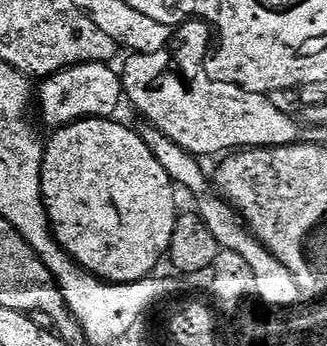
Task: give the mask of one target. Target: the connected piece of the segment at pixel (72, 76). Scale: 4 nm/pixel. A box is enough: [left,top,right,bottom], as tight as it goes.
[35,62,123,128]

